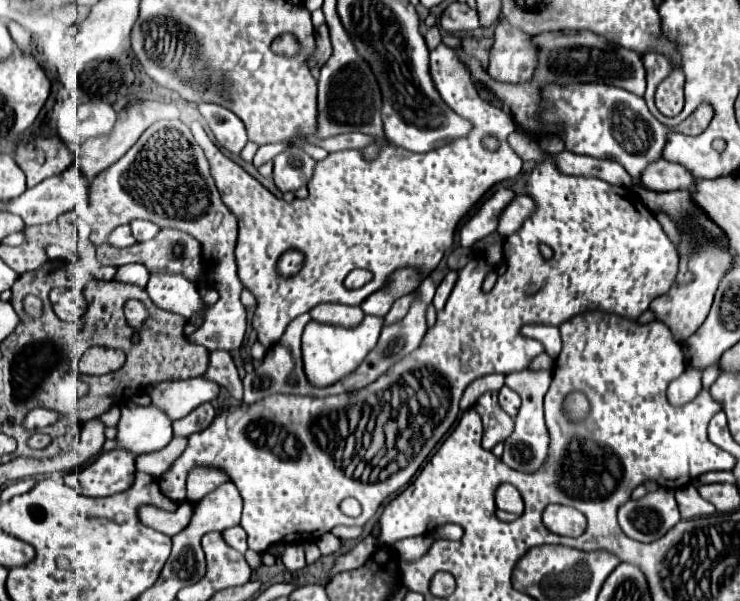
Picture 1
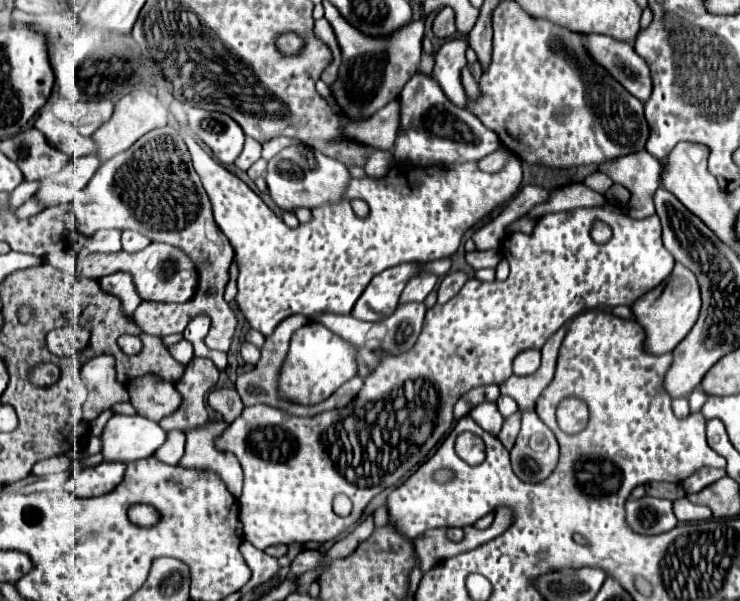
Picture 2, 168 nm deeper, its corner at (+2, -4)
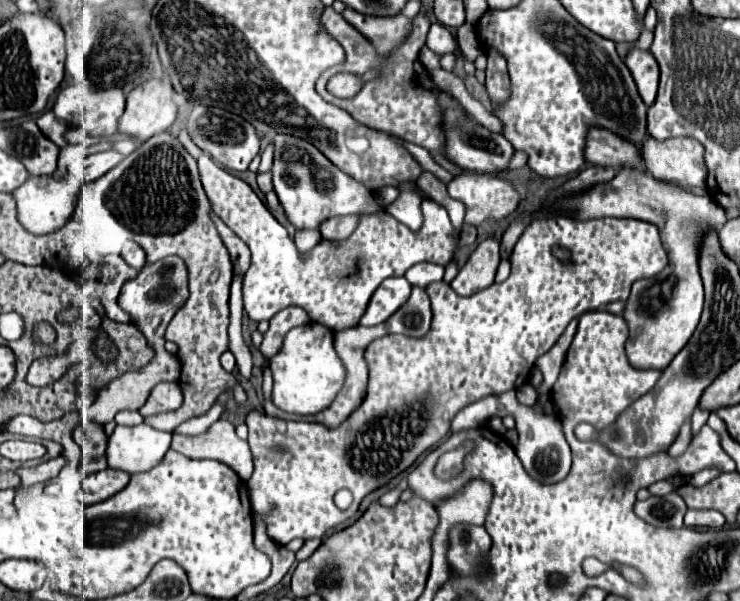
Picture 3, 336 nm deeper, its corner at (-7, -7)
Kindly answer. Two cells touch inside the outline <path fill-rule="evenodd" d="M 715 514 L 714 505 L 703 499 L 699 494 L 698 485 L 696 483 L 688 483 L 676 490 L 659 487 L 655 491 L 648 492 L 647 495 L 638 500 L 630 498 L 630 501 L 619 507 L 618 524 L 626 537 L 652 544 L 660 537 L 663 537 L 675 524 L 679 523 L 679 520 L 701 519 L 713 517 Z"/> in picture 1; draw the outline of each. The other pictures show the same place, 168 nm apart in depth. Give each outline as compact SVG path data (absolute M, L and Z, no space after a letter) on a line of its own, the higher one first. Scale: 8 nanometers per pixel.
M688 483L674 490L681 520L694 520L705 517L713 517L716 514L715 507L706 499L703 499L698 491L696 483Z
M659 487L641 499L625 502L618 510L618 524L635 541L655 543L681 520L674 490Z

